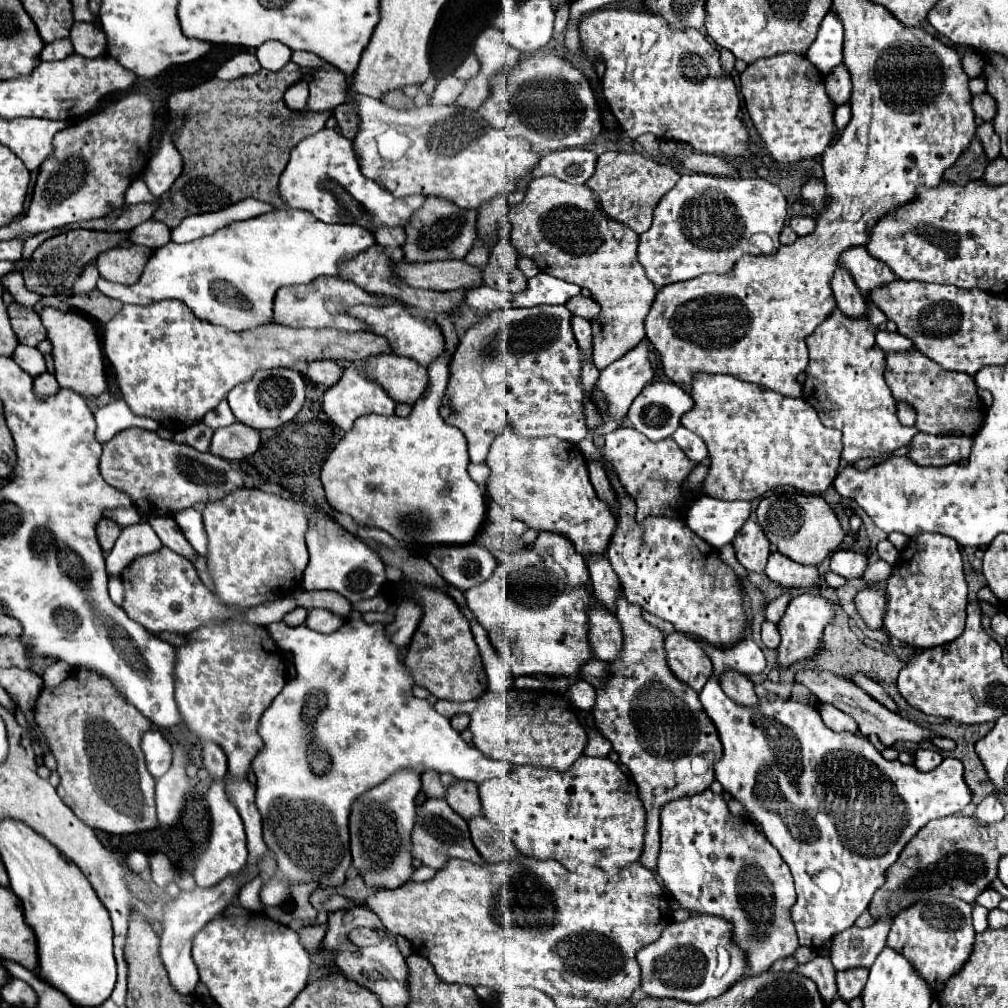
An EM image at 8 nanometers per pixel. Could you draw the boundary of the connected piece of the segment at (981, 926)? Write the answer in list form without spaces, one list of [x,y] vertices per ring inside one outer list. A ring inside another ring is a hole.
[[[974,906],[972,910],[973,927],[975,932],[984,932],[988,928],[988,910],[984,910],[982,906]]]

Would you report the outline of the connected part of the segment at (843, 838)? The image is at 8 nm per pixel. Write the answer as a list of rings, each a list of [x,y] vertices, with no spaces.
[[[746,628],[742,644],[730,648],[730,652],[706,648],[706,644],[702,644],[702,648],[708,652],[714,670],[700,692],[700,702],[724,746],[722,760],[714,764],[716,780],[742,804],[746,818],[762,826],[762,834],[778,848],[782,860],[790,866],[798,894],[792,920],[800,946],[822,948],[836,934],[850,928],[868,908],[872,894],[884,884],[884,872],[896,862],[902,848],[924,824],[956,814],[972,800],[962,778],[964,768],[956,758],[944,758],[942,764],[930,772],[918,772],[912,764],[904,766],[898,760],[884,760],[868,738],[850,732],[832,732],[824,726],[816,706],[806,706],[796,698],[762,700],[752,708],[738,706],[722,692],[718,678],[722,672],[738,672],[750,678],[764,670],[766,660],[760,646],[752,640],[752,628]]]

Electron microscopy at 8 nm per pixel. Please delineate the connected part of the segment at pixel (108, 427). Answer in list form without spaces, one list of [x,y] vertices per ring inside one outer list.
[[[122,398],[98,408],[94,416],[96,416],[96,440],[100,444],[106,444],[108,440],[112,440],[114,434],[128,428],[144,428],[144,430],[158,428],[156,420],[132,414],[128,404]]]

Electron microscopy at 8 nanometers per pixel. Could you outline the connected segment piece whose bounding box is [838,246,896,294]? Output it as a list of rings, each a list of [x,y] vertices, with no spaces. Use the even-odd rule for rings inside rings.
[[[854,246],[850,250],[844,250],[840,254],[838,264],[850,272],[850,276],[854,278],[854,282],[862,294],[866,294],[868,290],[872,290],[876,286],[888,284],[896,278],[894,272],[886,264],[882,264],[880,260],[870,256],[868,250],[862,246]]]

